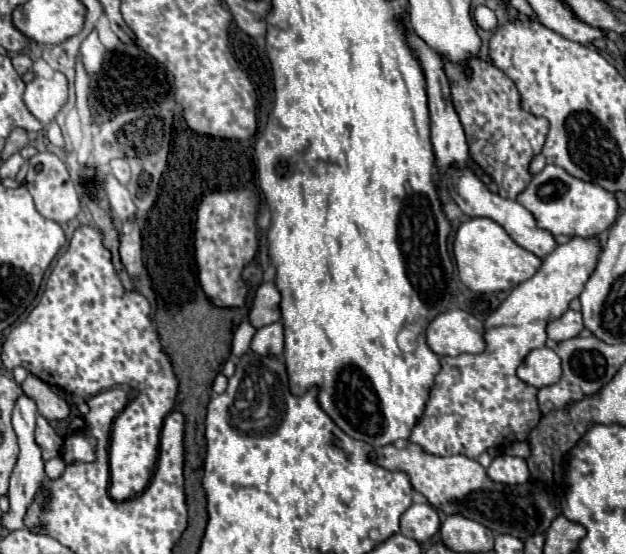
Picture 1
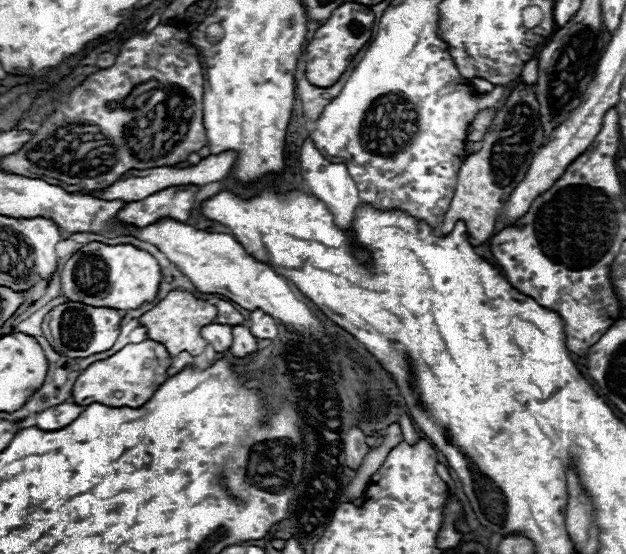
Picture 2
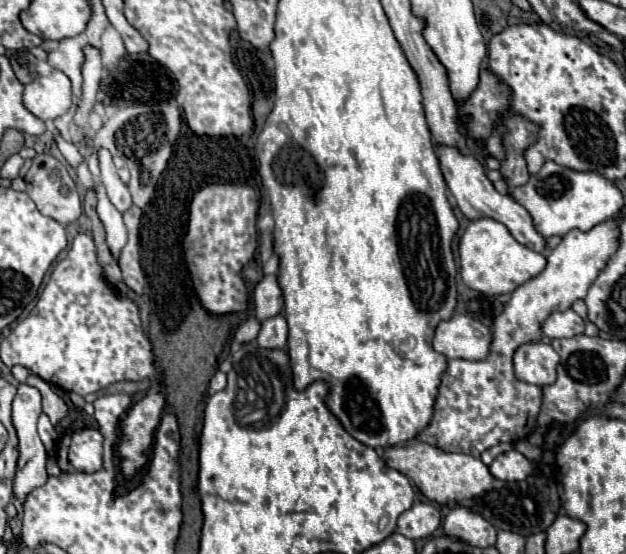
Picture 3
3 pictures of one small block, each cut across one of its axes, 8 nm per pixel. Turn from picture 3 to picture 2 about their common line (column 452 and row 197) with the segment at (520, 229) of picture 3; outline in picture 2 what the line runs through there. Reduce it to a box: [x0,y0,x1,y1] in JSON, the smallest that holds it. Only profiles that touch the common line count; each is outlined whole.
[118,184,200,228]

